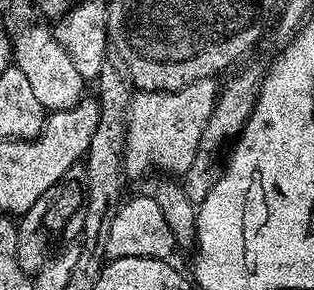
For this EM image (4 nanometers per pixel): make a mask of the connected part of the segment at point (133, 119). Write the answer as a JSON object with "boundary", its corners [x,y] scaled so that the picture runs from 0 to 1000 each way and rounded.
{"boundary":[[[682,269],[631,276],[557,317],[430,314],[404,386],[398,590],[417,610],[452,607],[475,579],[506,579],[516,600],[592,593],[599,572],[611,572],[611,545],[624,545],[637,462],[650,462],[650,434],[662,434],[697,314],[697,279]]]}

